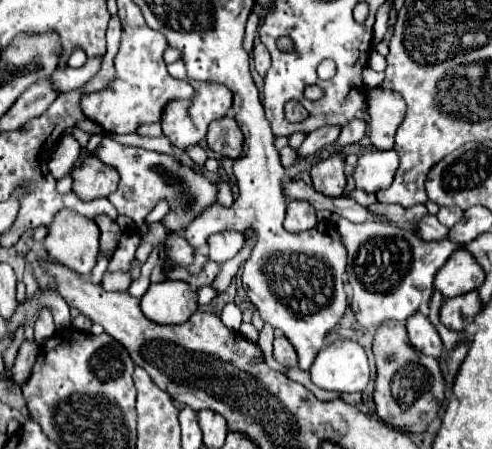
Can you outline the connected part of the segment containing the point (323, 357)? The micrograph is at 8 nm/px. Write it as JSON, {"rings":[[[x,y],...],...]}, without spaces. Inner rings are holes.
{"rings":[[[338,339],[316,355],[310,379],[316,387],[328,391],[364,391],[370,381],[368,357],[356,341]]]}

